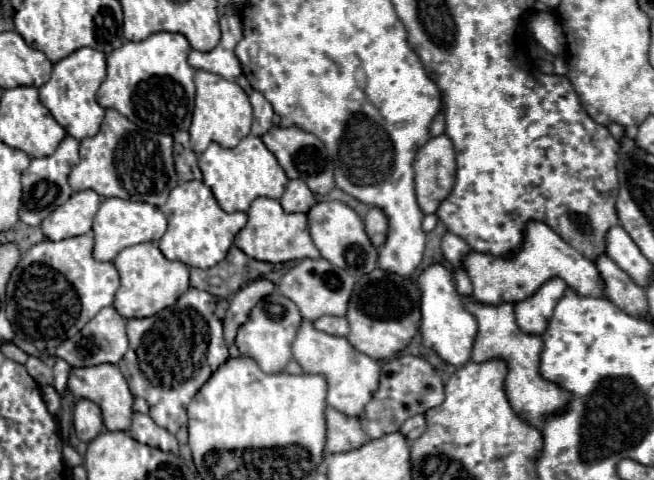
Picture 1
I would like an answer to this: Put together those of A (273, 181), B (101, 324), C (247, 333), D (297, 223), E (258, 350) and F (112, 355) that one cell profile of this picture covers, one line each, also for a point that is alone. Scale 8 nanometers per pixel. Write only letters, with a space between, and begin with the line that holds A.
A
B F
C E
D

